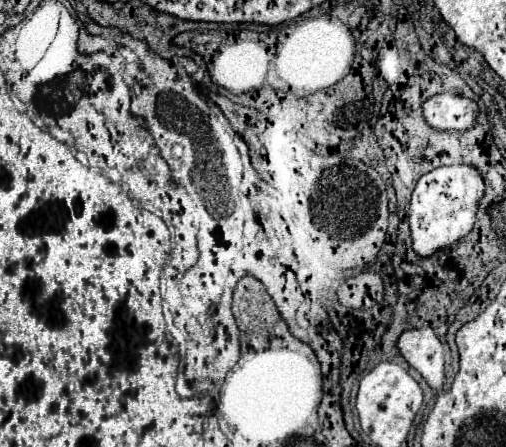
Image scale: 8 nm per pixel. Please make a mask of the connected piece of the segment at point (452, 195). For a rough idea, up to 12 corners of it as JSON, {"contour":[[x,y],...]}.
{"contour":[[469,165],[425,173],[411,195],[419,257],[459,243],[483,179]]}

